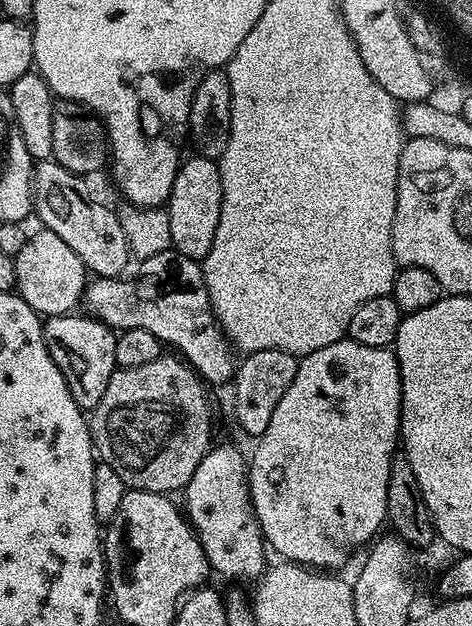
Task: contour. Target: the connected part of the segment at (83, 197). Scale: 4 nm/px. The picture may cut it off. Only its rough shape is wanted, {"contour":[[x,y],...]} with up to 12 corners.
{"contour":[[53,159],[34,171],[36,217],[94,277],[132,261],[115,210]]}

